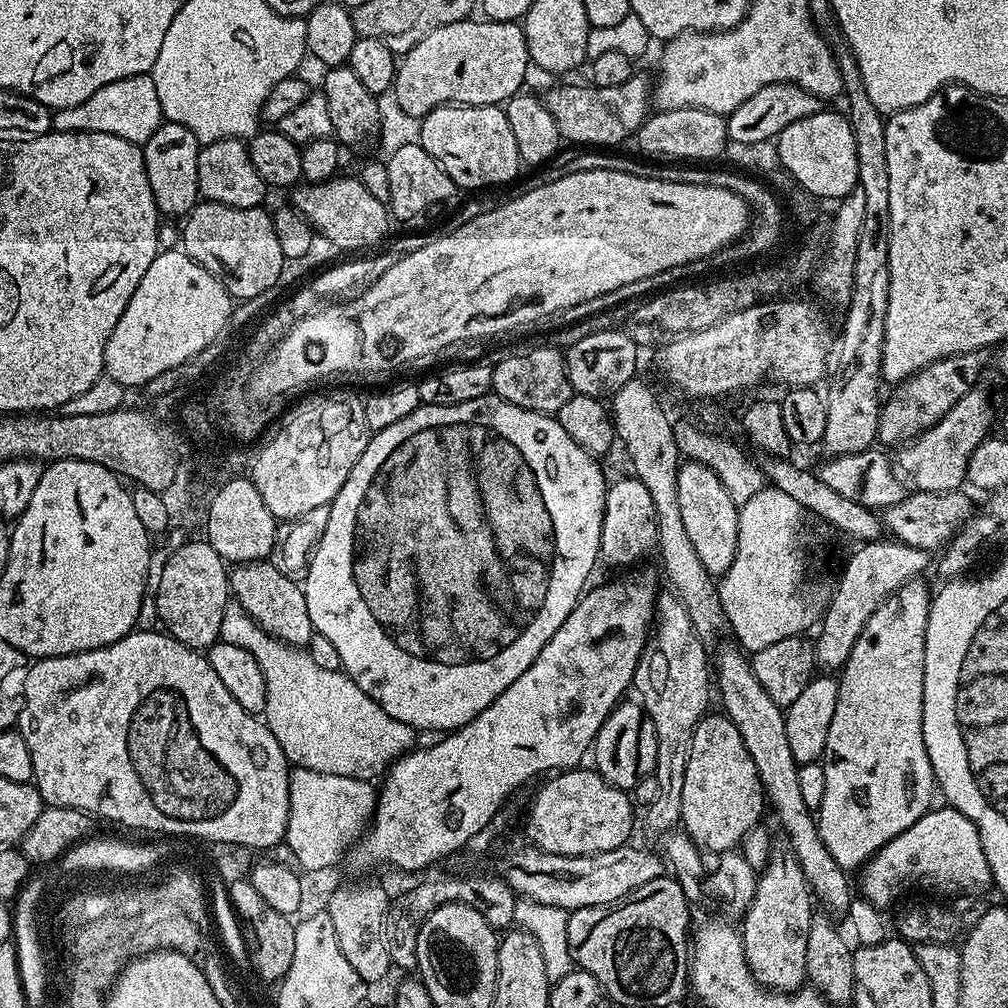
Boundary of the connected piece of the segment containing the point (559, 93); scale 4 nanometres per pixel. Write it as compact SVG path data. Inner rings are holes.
M633 74L626 83L598 88L584 84L564 84L543 93L544 105L554 114L558 130L565 141L580 146L604 146L620 144L624 139L635 137L650 115L650 97L653 85L646 77Z

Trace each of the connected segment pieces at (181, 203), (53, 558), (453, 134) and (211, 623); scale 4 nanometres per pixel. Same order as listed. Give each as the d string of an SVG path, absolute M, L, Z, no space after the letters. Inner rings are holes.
M164 122L154 130L148 141L142 145L144 149L144 165L150 178L150 190L154 194L156 208L165 217L183 218L196 207L201 199L198 190L198 154L201 143L186 126L178 126Z
M57 460L45 467L42 478L38 482L38 490L34 490L34 498L30 498L30 506L15 521L15 528L28 528L28 540L36 540L36 556L32 556L32 580L36 580L36 658L45 656L69 656L75 652L89 652L95 648L105 648L118 642L123 636L137 627L136 619L140 616L140 607L144 604L144 591L149 591L148 571L152 568L152 544L150 534L142 526L138 513L134 510L132 493L123 488L121 477L111 472L106 466L98 466L85 460Z
M444 104L441 108L430 110L419 121L420 136L418 143L446 170L446 174L457 189L488 188L491 184L508 184L522 169L522 161L518 154L518 142L514 142L514 130L510 130L510 122L506 118L503 107L495 104L465 104L457 106Z
M192 540L178 547L168 558L168 562L160 572L160 581L155 581L156 612L168 635L182 642L187 648L193 650L207 650L216 641L220 640L222 630L222 614L225 606L230 602L229 571L227 563L221 558L207 540Z

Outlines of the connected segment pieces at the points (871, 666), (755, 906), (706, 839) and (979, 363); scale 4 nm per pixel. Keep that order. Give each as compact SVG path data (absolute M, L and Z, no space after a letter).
M920 578L905 580L893 595L889 596L884 603L878 605L876 612L870 614L866 626L862 626L862 634L858 634L858 642L854 642L854 650L850 650L850 658L846 658L844 667L838 673L840 686L838 706L834 706L834 718L830 721L830 734L826 734L826 750L822 757L824 773L826 774L826 795L823 796L822 806L818 809L818 827L826 850L830 850L830 858L834 858L834 862L845 870L851 870L851 868L856 868L855 870L863 869L864 863L879 848L886 846L886 842L890 842L890 838L894 838L898 834L902 834L902 830L914 826L914 822L918 822L918 818L922 818L924 813L928 811L930 792L934 787L934 777L928 751L926 750L926 742L924 741L922 722L924 721L926 626L928 625L928 611L932 605L932 596L922 581L923 579Z
M787 846L773 847L768 856L768 863L756 878L756 889L747 912L742 917L742 939L746 966L752 977L764 988L773 992L795 992L806 984L806 934L810 934L810 926L814 915L814 897L808 887L808 879L802 874L796 856Z
M706 714L697 722L692 734L686 776L682 778L682 810L680 824L684 828L683 835L691 840L695 847L705 853L723 854L733 851L739 845L741 837L755 824L761 823L764 808L766 812L766 797L764 788L760 785L758 770L750 758L750 750L746 750L746 742L742 742L742 734L738 734L738 726L730 722L723 714Z
M985 349L961 352L946 359L936 360L930 366L901 381L892 390L890 398L887 397L881 405L877 432L879 443L898 446L936 425L959 398L964 397L977 385L975 382L988 360L988 355Z

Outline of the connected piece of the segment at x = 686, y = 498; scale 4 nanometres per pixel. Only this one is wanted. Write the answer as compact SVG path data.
M685 459L677 470L677 494L679 513L686 528L687 537L698 554L698 562L706 566L713 578L719 578L730 570L738 544L738 518L740 509L730 498L718 474L700 461Z

